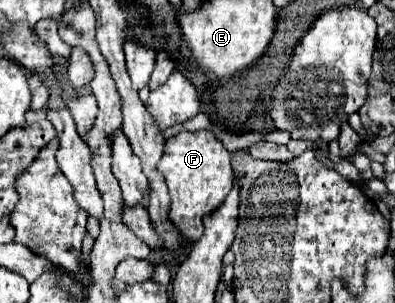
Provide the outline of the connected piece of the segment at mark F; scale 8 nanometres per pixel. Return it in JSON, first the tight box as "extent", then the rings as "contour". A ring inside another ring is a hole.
{"extent":[159,129,233,243],"contour":[[[209,129],[195,133],[183,131],[165,143],[165,153],[159,163],[159,171],[165,175],[171,197],[171,223],[195,243],[203,235],[203,217],[211,215],[233,189],[231,153]]]}

